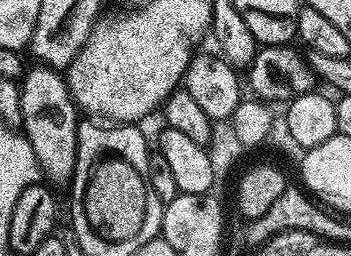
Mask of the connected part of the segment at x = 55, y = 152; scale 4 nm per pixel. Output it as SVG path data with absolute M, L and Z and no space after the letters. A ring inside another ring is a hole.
M36 64L25 69L20 88L20 107L22 108L22 133L34 148L34 156L40 165L43 181L49 187L64 186L78 174L78 128L81 119L76 118L78 107L68 91L68 83L61 71L50 66Z

